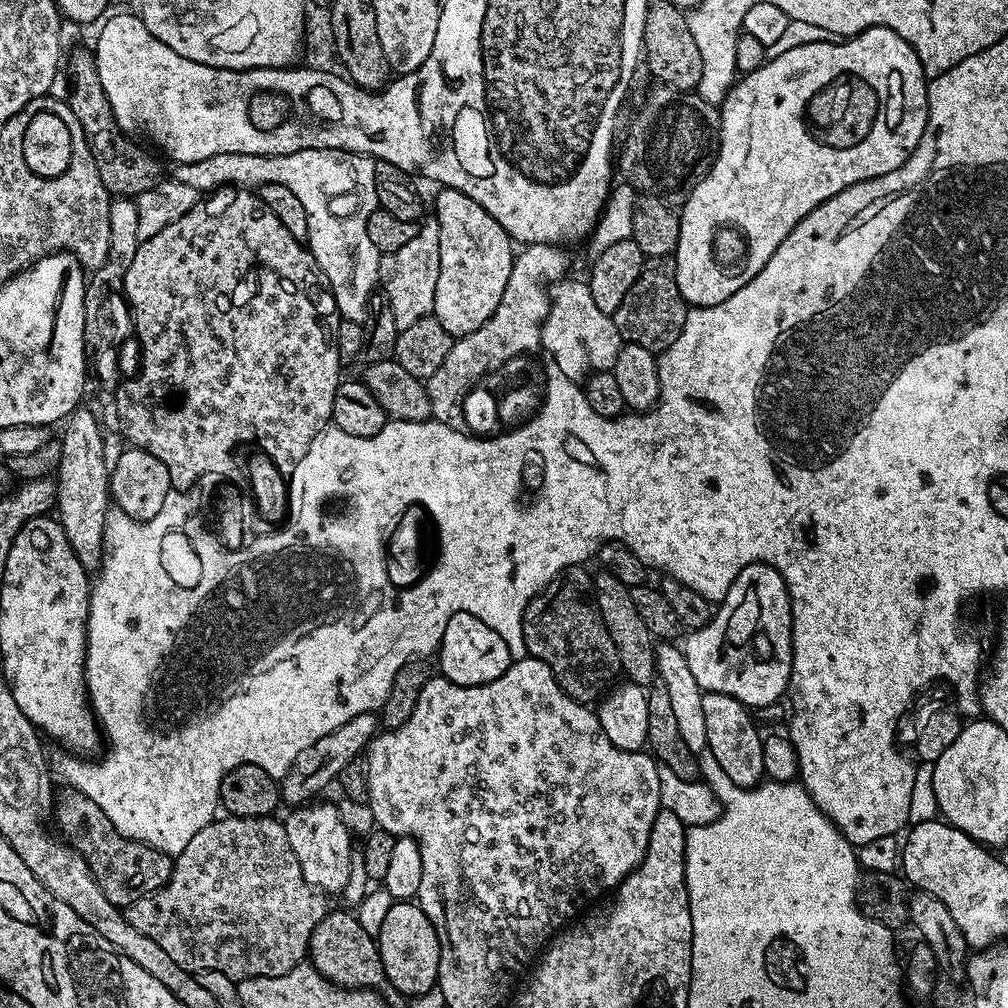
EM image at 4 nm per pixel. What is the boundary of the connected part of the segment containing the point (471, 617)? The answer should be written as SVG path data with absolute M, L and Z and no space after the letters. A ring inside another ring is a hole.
M456 612L450 618L450 622L446 622L446 630L442 634L442 642L438 649L439 656L439 675L445 676L458 686L478 686L494 682L513 661L512 651L506 646L502 634L493 630L485 617L469 612Z

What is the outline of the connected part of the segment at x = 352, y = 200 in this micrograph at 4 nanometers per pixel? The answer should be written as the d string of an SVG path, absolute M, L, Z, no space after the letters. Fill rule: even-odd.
M302 150L281 156L214 154L214 158L202 158L202 162L176 164L174 179L194 186L200 194L211 194L225 186L243 186L248 190L262 184L286 186L306 210L306 247L332 290L336 311L345 320L360 322L368 312L368 299L377 291L380 279L382 254L370 242L370 234L366 234L366 222L378 207L374 190L376 166L373 157L342 150Z

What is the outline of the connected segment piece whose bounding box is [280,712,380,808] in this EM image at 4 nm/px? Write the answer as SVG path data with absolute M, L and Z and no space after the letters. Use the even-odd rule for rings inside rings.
M373 712L355 715L344 726L338 727L328 735L311 741L305 748L299 759L293 764L291 771L282 778L281 795L285 805L289 807L302 806L309 803L320 790L324 789L331 781L332 783L339 777L343 768L351 761L357 759L366 749L380 728L377 715Z

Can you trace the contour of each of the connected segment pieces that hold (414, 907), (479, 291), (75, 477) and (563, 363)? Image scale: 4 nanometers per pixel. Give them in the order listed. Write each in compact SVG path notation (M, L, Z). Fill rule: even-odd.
M393 902L383 909L378 943L386 978L406 997L421 996L437 987L440 943L438 934L416 902Z
M441 187L436 196L436 212L434 219L440 227L440 269L438 270L438 286L434 289L434 306L432 315L454 338L476 332L494 314L500 305L502 290L506 290L506 282L510 278L514 259L514 241L506 230L474 198L462 194L453 188Z
M77 406L72 411L72 415L67 417L66 423L63 425L63 427L65 426L64 436L59 437L62 446L62 462L58 469L55 511L58 513L58 519L74 554L83 562L85 569L92 570L95 564L97 567L101 563L104 554L104 523L108 521L110 511L110 469L106 464L106 458L103 457L105 433L102 429L100 430L100 424L96 421L95 414L84 407Z
M561 279L551 289L550 307L540 331L540 343L543 351L548 351L547 359L558 362L558 370L562 370L566 378L580 382L594 372L612 369L622 341L613 317L598 310L587 283L583 279L572 279Z

